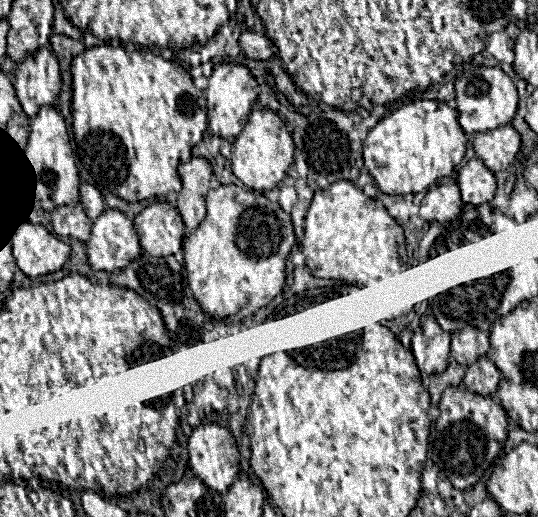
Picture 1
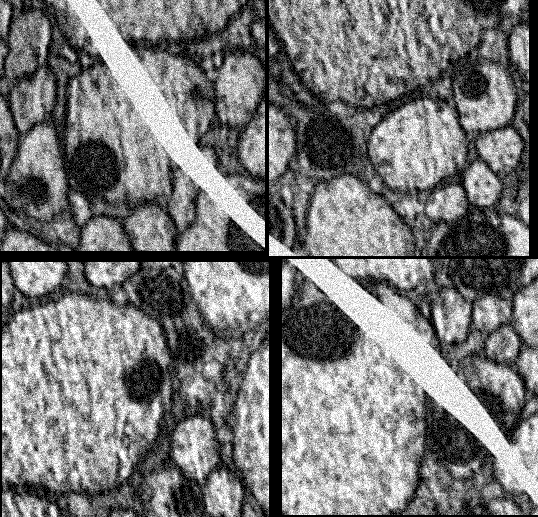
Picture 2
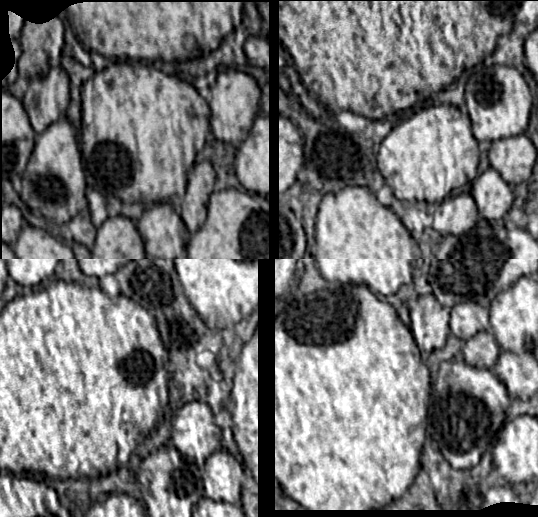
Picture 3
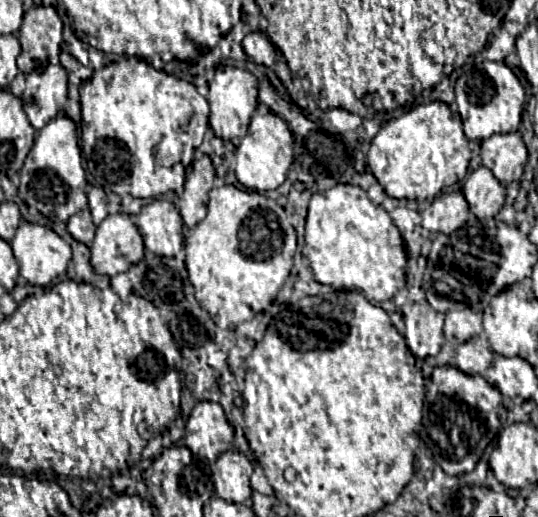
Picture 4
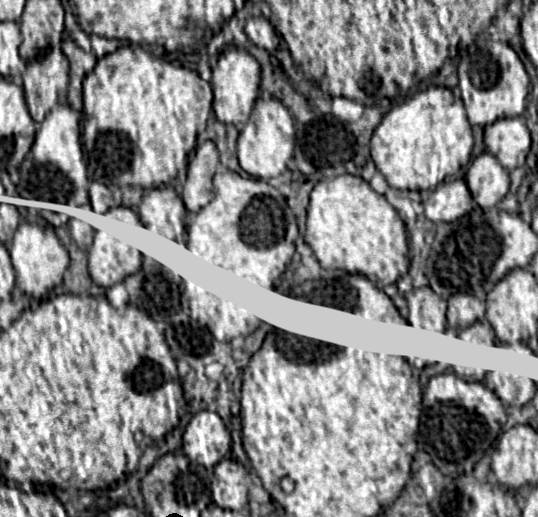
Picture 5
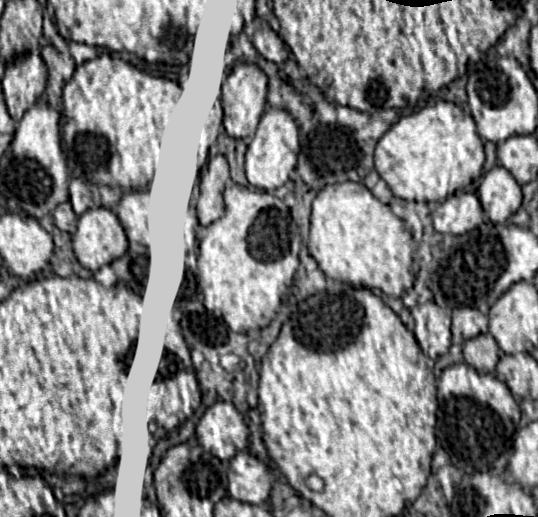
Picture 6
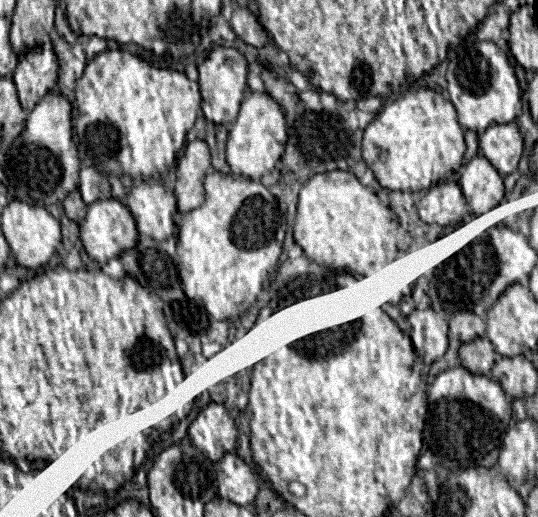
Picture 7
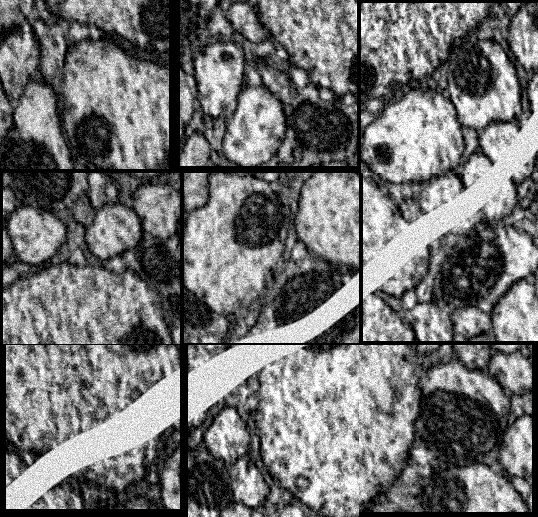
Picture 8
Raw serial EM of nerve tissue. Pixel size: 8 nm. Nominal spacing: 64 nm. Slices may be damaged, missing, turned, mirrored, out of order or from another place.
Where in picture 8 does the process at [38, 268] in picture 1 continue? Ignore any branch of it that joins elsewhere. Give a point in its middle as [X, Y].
[38, 236]

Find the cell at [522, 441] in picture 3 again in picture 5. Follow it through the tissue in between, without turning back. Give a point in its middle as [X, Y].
[520, 458]

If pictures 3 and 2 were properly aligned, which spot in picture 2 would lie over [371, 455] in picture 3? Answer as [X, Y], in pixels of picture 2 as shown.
[367, 469]

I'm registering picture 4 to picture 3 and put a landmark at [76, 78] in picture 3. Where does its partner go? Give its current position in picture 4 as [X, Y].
[75, 76]

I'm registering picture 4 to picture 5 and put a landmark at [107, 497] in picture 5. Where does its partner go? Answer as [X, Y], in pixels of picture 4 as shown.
[110, 486]

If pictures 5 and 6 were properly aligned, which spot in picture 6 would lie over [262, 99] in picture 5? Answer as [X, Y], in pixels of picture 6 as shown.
[269, 114]

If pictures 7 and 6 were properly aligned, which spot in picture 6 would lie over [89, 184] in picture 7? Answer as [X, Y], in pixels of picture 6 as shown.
[79, 193]

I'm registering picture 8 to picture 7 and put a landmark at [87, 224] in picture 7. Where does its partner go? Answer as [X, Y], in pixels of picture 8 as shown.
[93, 228]

